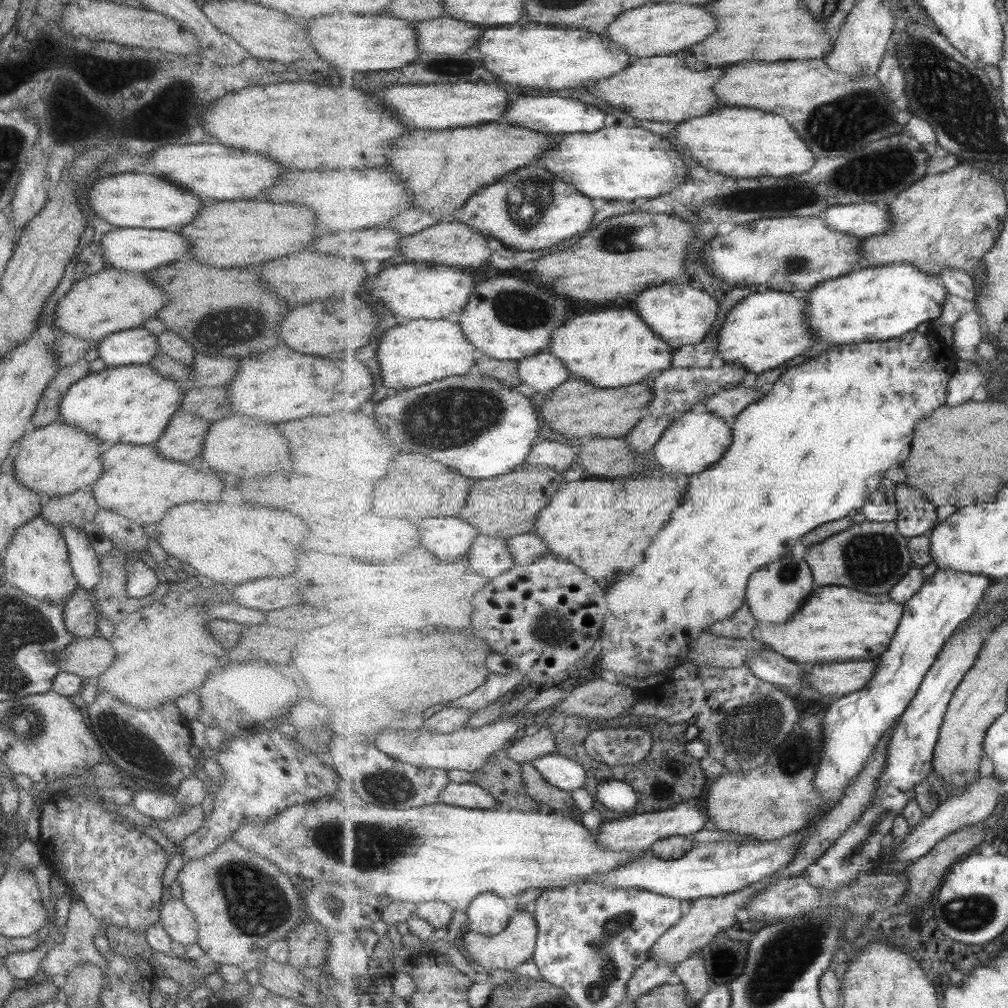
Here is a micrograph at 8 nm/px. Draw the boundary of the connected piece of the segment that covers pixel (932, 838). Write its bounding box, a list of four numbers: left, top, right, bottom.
[894,774,1003,865]

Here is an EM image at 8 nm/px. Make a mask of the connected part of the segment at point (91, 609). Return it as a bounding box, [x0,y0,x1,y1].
[62,587,98,639]

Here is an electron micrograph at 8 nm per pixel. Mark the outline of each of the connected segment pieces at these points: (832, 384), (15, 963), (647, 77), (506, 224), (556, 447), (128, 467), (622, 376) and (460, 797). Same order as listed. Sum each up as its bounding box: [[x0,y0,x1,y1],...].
[[599,330,956,678],[4,940,53,983],[589,53,720,124],[452,164,597,252],[524,438,577,472],[88,444,224,525],[547,308,675,388],[440,782,501,810]]

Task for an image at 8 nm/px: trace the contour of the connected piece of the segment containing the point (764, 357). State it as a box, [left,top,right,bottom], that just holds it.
[718,289,818,375]

